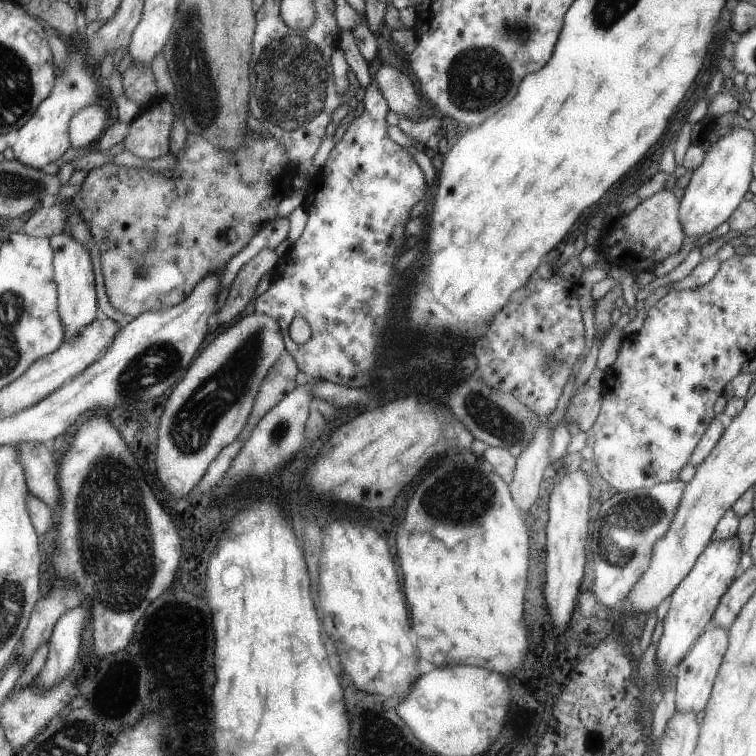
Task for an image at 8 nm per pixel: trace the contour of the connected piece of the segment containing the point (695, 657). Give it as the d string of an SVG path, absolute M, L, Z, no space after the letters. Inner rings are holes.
M714 626L708 628L700 637L697 638L696 644L688 652L680 665L676 668L676 707L678 712L700 712L705 710L706 703L710 698L711 690L719 669L722 664L724 654L729 643L729 632L726 628Z

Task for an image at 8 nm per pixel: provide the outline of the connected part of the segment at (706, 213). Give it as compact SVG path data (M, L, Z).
M732 127L728 134L718 138L709 147L704 162L693 170L691 180L680 201L680 224L686 238L707 240L708 234L729 220L740 205L754 168L754 136L747 128Z

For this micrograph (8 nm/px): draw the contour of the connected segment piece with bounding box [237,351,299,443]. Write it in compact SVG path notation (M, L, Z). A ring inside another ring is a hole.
M284 351L275 360L260 384L260 390L256 394L246 426L238 434L237 439L240 442L248 440L252 430L256 428L256 424L268 414L268 411L272 410L284 398L285 394L290 394L297 387L295 378L298 372L298 363L290 352Z

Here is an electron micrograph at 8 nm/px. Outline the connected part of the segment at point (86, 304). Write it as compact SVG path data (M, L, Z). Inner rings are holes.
M52 234L50 242L57 251L56 274L61 301L62 320L66 323L66 342L78 338L78 334L85 332L87 327L97 320L96 288L94 287L94 270L92 270L92 256L84 244L74 239L72 234Z

